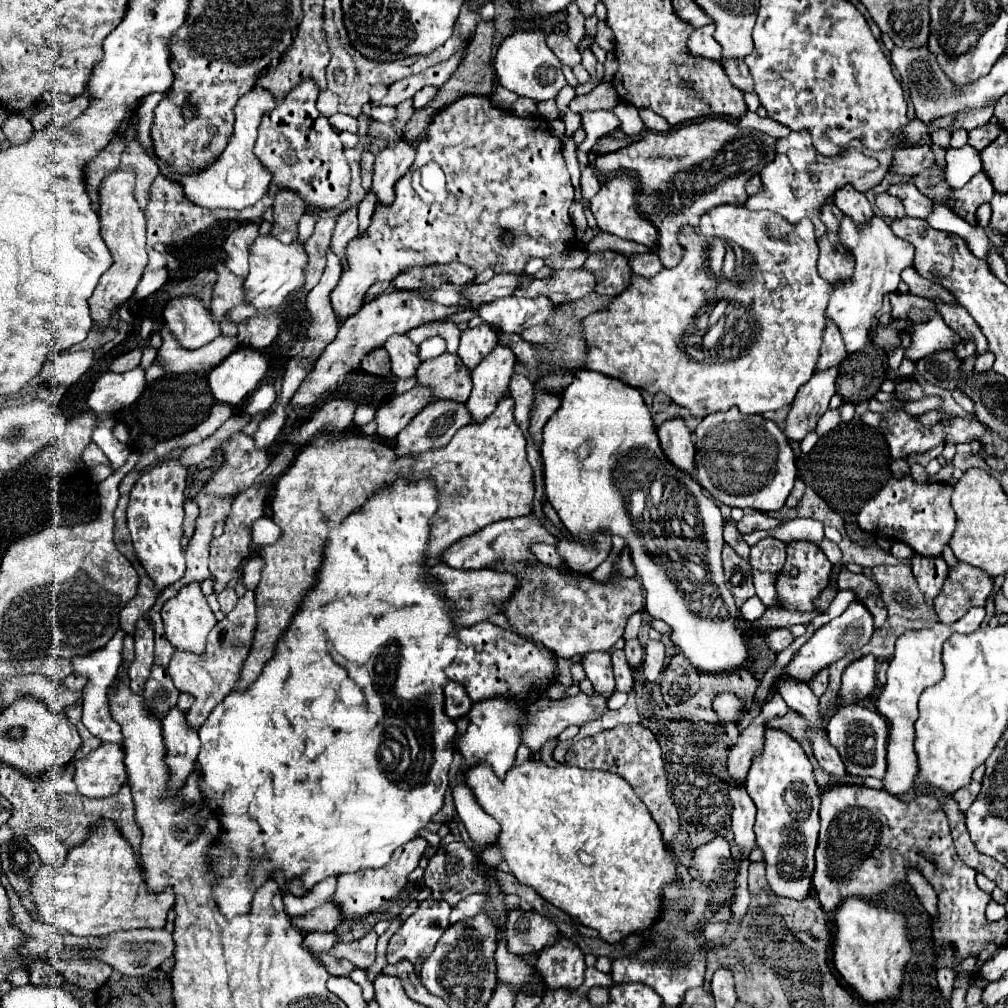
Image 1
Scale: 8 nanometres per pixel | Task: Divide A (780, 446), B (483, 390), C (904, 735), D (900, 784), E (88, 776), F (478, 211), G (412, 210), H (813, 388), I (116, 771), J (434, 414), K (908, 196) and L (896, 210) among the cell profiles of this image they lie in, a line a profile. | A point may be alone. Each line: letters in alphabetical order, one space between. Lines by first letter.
A
B
C D
E I
F G
H
J
K
L

